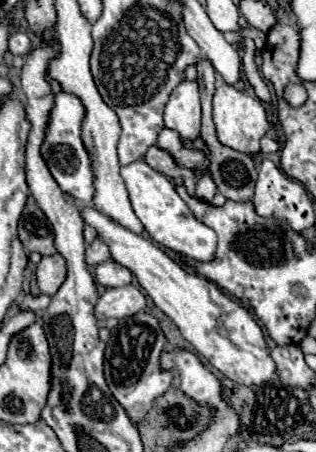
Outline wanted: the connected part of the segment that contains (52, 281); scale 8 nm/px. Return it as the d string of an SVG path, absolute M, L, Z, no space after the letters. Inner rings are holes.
M61 253L43 257L41 263L37 265L37 285L39 285L41 293L45 293L45 295L57 293L57 289L65 281L65 277L67 277L67 265L65 265L65 259L61 257Z

